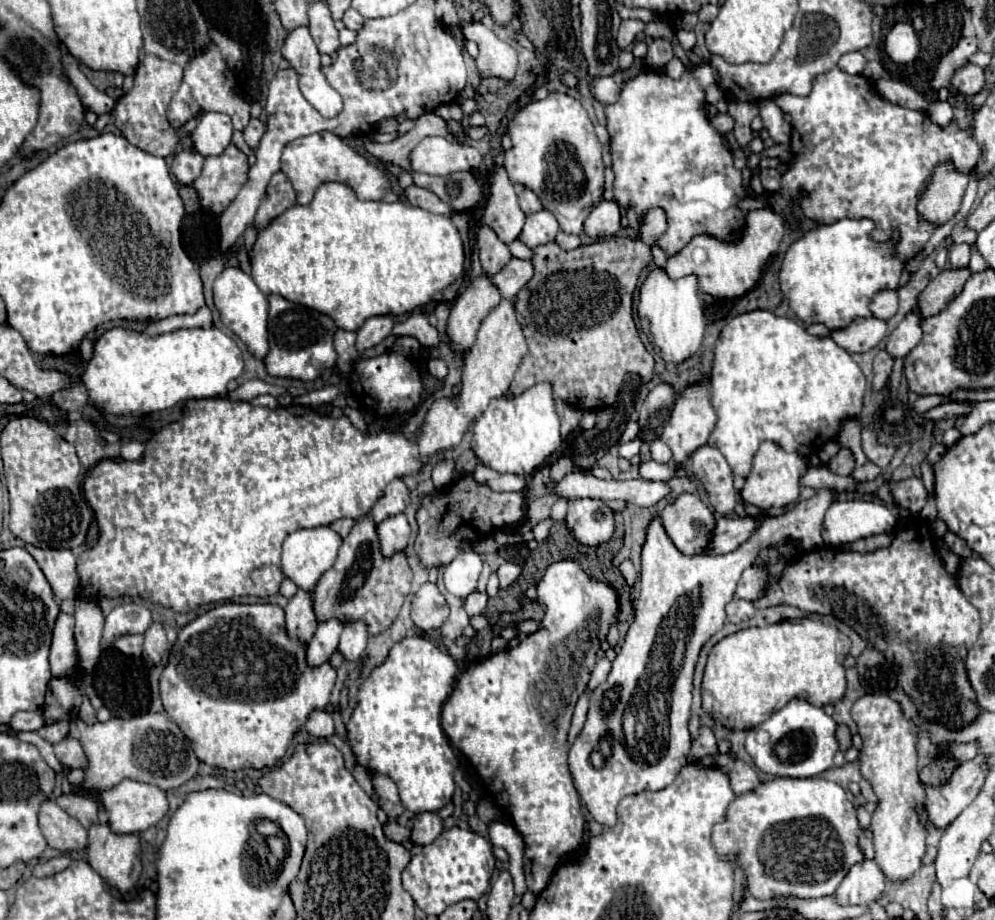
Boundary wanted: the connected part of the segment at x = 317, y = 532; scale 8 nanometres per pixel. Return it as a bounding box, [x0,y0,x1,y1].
[283,526,343,590]

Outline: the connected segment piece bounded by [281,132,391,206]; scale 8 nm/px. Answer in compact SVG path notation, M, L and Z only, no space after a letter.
M315 132L309 136L301 136L285 146L283 158L281 158L281 170L289 176L293 182L293 188L297 192L297 204L305 206L313 200L315 190L323 182L341 182L357 194L361 200L381 200L385 192L391 190L389 180L385 178L385 172L373 164L369 164L363 156L359 156L355 150L351 150L339 136L333 132Z

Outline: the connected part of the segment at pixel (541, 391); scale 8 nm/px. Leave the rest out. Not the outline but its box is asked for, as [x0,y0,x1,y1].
[473,382,561,476]

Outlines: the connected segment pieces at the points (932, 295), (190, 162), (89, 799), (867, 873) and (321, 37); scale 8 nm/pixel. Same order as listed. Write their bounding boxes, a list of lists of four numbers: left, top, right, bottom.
[[917,268,971,318],[171,150,203,186],[55,794,99,828],[835,860,889,904],[309,2,339,54]]

